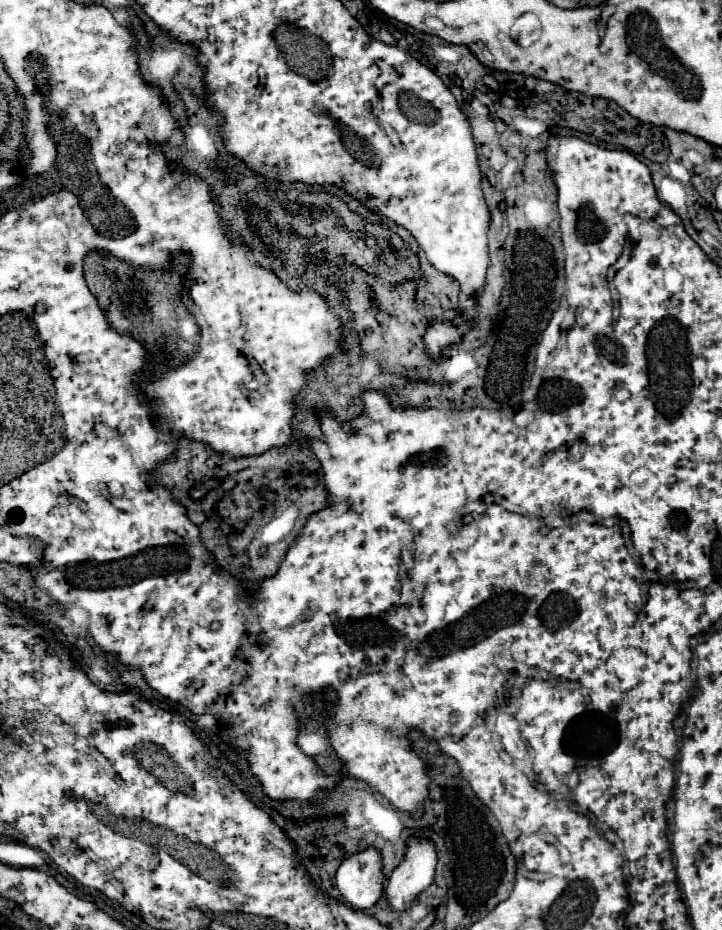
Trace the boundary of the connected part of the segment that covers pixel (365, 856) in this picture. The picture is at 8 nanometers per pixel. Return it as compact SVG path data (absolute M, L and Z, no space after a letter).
M374 845L350 855L336 871L336 887L354 909L372 907L384 893L382 851Z

